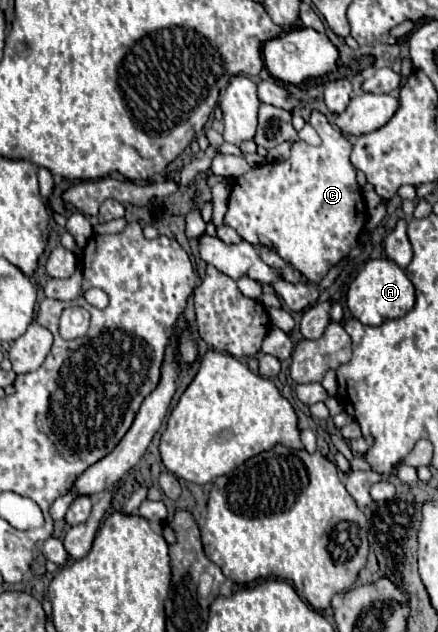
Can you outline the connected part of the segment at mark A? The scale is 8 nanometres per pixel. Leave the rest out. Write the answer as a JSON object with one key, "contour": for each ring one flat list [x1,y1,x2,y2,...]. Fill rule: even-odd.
{"contour":[[370,259,364,269,350,283,346,305,350,313,364,325,382,325,388,319,404,317,414,307,414,285,406,273,390,259]]}

